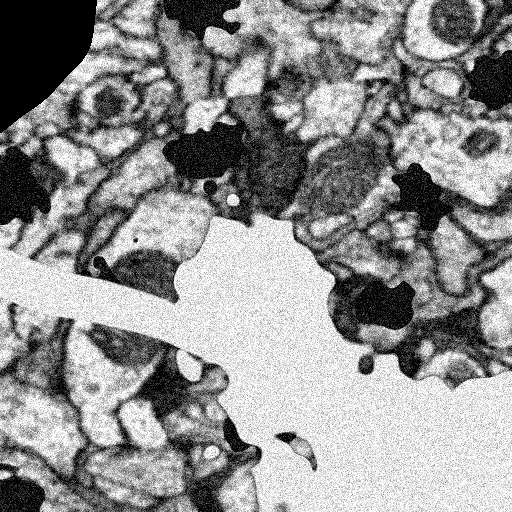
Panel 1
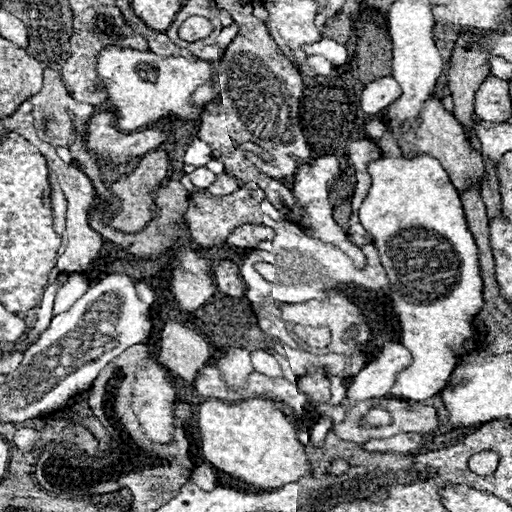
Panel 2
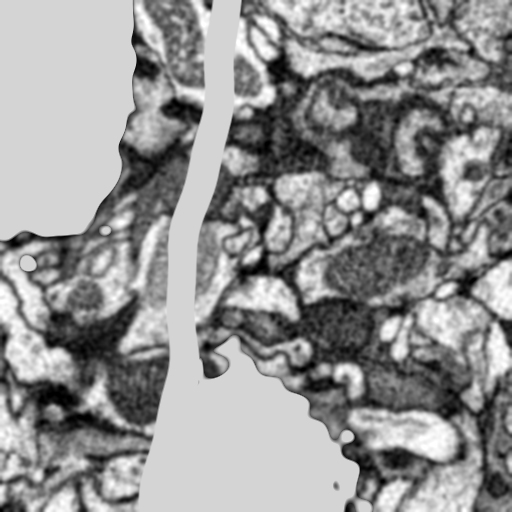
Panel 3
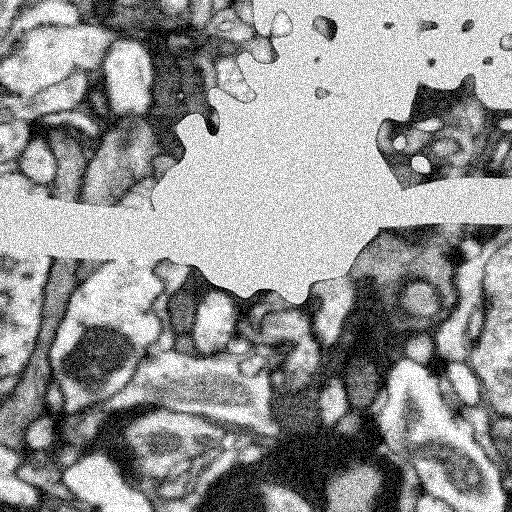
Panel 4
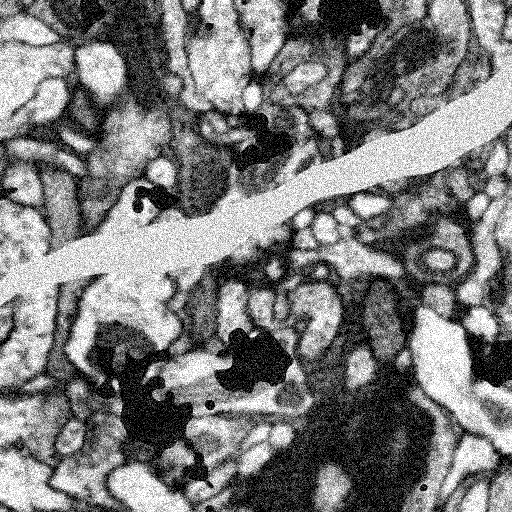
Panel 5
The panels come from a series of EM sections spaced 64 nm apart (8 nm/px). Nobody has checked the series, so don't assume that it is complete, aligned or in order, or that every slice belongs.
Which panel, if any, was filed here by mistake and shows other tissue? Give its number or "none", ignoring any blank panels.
none

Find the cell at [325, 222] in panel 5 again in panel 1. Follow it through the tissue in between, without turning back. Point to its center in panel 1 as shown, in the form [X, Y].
[402, 230]

